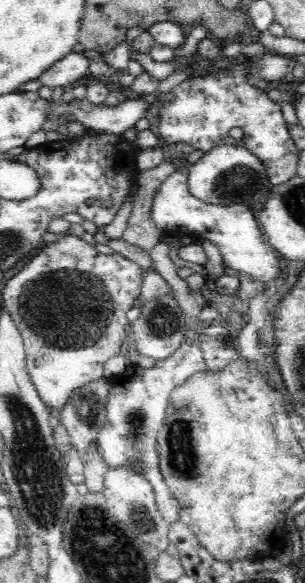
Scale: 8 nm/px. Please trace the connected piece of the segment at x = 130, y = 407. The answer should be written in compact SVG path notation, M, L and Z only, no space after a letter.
M183 340L179 348L167 358L156 361L152 368L129 366L121 374L109 378L111 386L106 404L105 424L97 431L94 442L108 468L126 466L136 470L152 484L156 506L166 523L171 526L179 521L181 506L166 487L159 468L157 430L165 415L166 399L174 388L181 386L195 371L204 369L205 358L197 344Z

